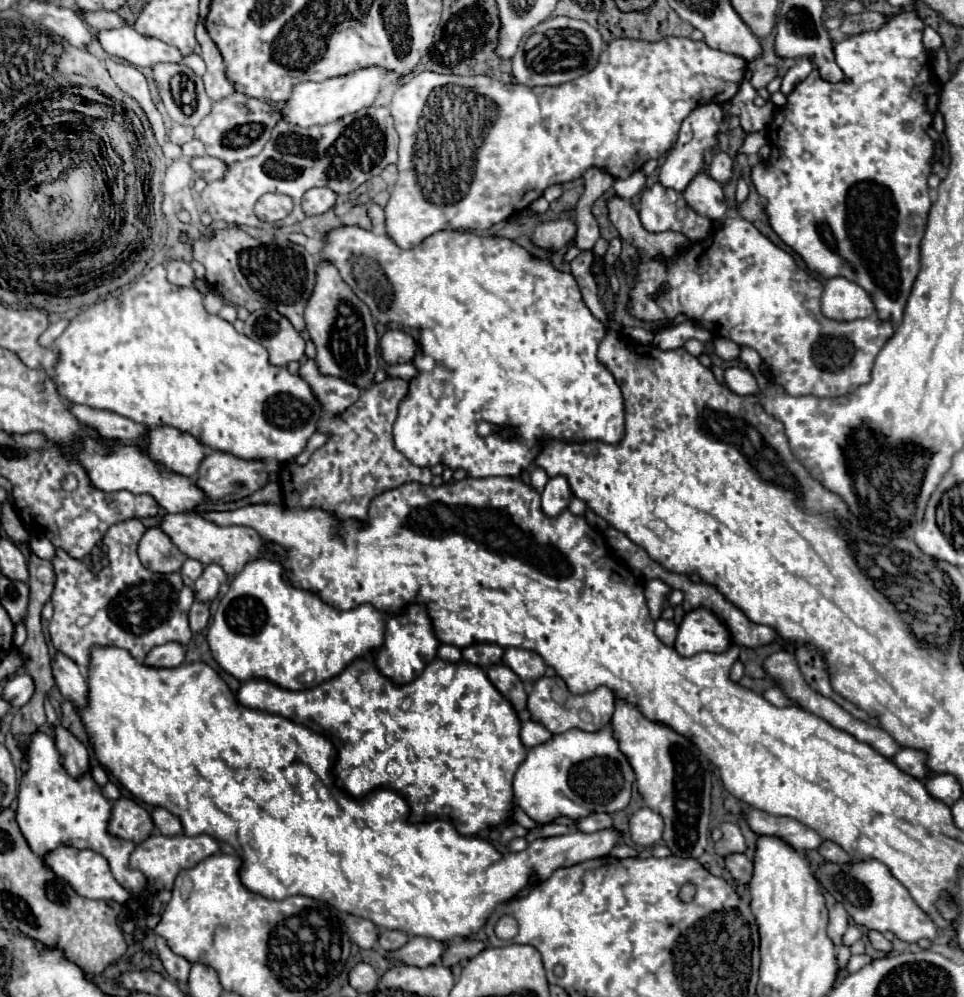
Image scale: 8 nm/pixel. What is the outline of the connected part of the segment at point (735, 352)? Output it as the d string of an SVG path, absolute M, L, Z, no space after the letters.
M718 337L718 339L714 339L714 353L718 357L722 357L724 361L736 361L740 357L740 347L736 343L732 343L730 339Z

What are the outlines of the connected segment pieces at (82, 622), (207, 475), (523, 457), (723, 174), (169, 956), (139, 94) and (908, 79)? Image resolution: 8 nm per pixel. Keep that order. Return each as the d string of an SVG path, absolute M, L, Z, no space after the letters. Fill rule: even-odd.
M140 519L114 523L102 543L108 545L108 565L92 573L82 559L72 559L64 549L52 559L56 571L56 587L52 593L54 617L50 619L50 639L58 651L86 667L86 653L92 645L110 645L128 649L138 661L144 661L150 649L168 641L186 645L192 637L188 627L188 611L194 593L182 583L180 573L158 575L148 571L136 553L138 541L146 527Z
M210 451L198 471L196 485L212 499L212 503L236 501L252 495L268 483L266 463L260 459L236 459L236 455L228 455L224 451Z
M342 225L342 227L328 231L324 247L320 249L320 261L324 261L324 259L328 259L328 263L334 261L344 283L348 283L352 287L352 291L370 307L372 317L376 321L386 323L390 329L402 329L406 333L416 335L420 351L414 357L414 365L420 369L420 375L412 379L410 393L400 403L398 419L394 423L396 449L402 451L414 465L434 467L436 463L444 463L450 469L468 471L470 477L502 477L502 475L520 477L520 473L532 465L534 457L540 451L540 443L544 439L564 439L564 441L600 439L606 443L618 443L624 437L624 401L622 401L620 387L616 385L610 371L606 367L602 367L596 359L596 349L598 349L600 339L606 333L606 327L602 321L598 321L588 311L588 307L582 301L578 283L570 273L556 271L548 261L532 257L526 249L522 249L520 245L516 245L510 239L504 239L504 237L488 237L486 239L486 237L480 237L470 231L468 233L466 231L438 231L430 237L426 237L420 245L404 251L386 233L376 235L374 231L362 229L358 225ZM480 421L488 421L498 427L514 427L516 437L510 441L504 441L498 433L494 433L490 437L480 437L476 433L476 427Z
M716 153L708 165L708 175L718 183L728 183L734 175L734 161L726 153Z
M156 935L156 949L158 949L158 957L160 957L164 969L168 971L168 975L178 979L178 981L186 981L188 979L188 971L190 971L190 961L180 957L180 955L176 955L168 947L168 943L166 943L166 939L162 935Z
M112 59L106 61L106 67L110 71L110 77L116 81L116 85L124 93L128 93L130 97L134 97L140 103L140 107L144 109L144 113L146 113L146 117L148 117L148 121L152 125L152 131L156 135L156 141L160 145L164 145L166 143L166 129L164 129L164 123L162 123L162 115L158 113L156 105L152 103L146 77L134 65L116 63Z
M900 11L894 15L886 17L886 23L876 29L876 31L864 31L858 35L846 35L844 39L834 43L834 57L836 65L844 71L846 81L844 83L828 83L826 79L820 79L820 73L814 69L786 99L788 103L776 111L774 121L770 123L768 131L768 141L770 141L770 157L764 161L758 161L752 165L752 183L756 191L768 201L764 207L764 213L768 215L768 223L774 229L774 233L788 245L792 247L808 265L810 271L830 279L830 277L844 277L852 279L852 283L860 283L868 295L872 295L872 301L876 305L876 313L880 319L898 323L904 313L906 299L910 295L912 283L920 271L920 239L924 237L924 227L926 227L926 217L930 211L930 189L926 185L928 175L930 175L930 165L928 165L928 155L932 155L932 141L928 137L928 127L932 125L932 117L938 111L938 101L940 101L940 83L936 81L932 73L932 51L924 47L922 43L922 31L924 23L918 17L916 11Z

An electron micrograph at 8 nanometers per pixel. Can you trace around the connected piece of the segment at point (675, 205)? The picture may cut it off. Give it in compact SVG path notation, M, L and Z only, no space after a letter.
M660 183L642 191L638 215L646 231L678 231L688 235L690 241L700 241L712 231L712 223L694 213L678 191L666 189Z

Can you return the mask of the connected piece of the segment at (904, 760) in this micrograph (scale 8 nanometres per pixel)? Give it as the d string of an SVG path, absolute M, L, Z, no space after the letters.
M900 749L896 755L894 755L894 763L908 775L916 777L916 779L924 779L926 775L926 757L928 753L926 751L920 751L920 749Z

